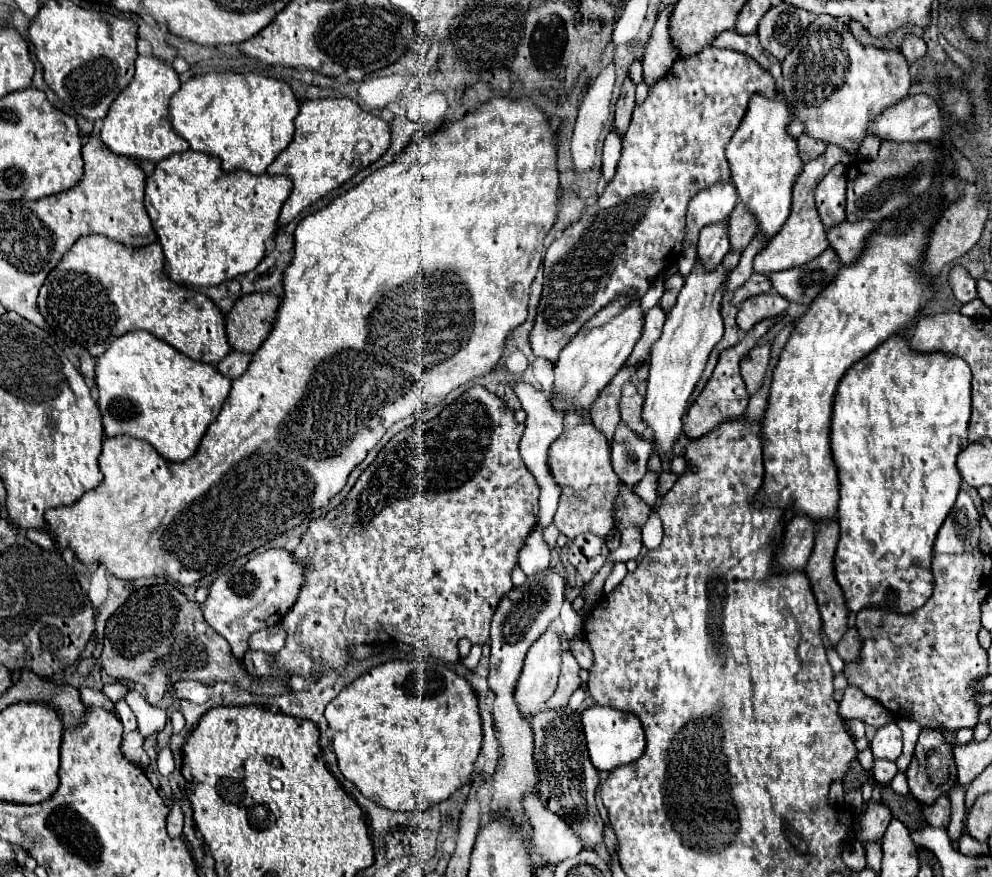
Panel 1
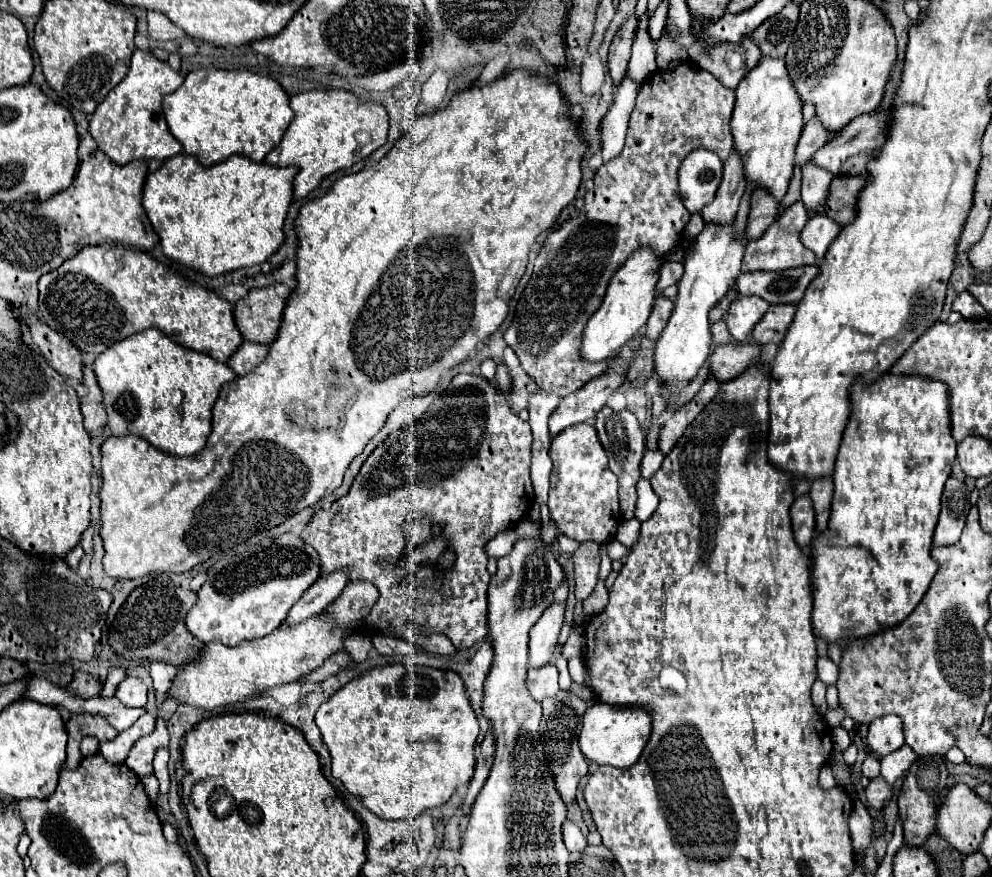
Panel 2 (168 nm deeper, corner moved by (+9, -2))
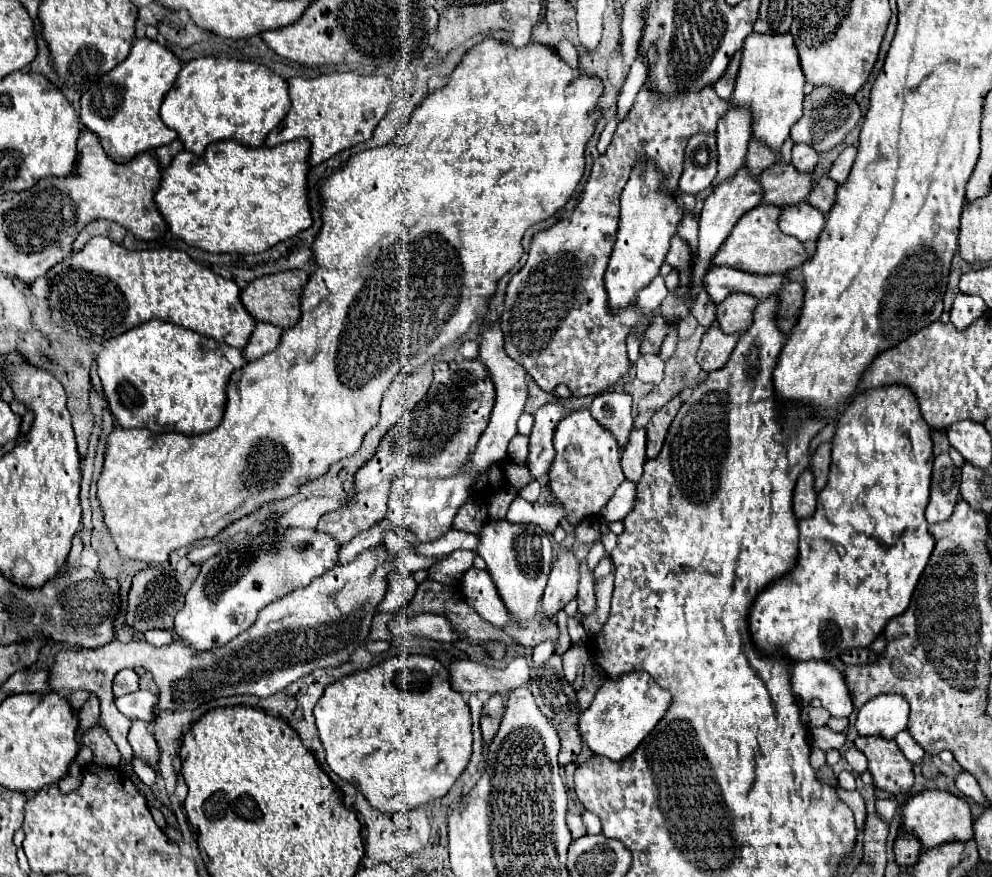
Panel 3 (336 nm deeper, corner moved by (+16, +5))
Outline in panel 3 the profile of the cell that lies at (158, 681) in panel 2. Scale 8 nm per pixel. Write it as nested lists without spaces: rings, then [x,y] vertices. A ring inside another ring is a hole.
[[[158,628],[156,630],[148,630],[144,636],[154,646],[166,646],[166,644],[170,644],[174,640],[174,636],[172,636],[170,630],[158,630]]]

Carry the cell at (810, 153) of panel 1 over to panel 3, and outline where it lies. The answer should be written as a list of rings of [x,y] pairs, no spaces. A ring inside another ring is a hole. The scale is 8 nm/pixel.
[[[814,86],[814,90],[804,98],[804,114],[792,126],[790,136],[796,144],[802,142],[812,146],[816,152],[828,152],[844,140],[844,136],[858,124],[860,118],[862,118],[862,110],[854,96],[840,94],[830,86]]]

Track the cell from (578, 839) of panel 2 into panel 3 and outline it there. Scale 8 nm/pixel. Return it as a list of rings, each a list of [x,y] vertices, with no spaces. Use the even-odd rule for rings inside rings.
[[[568,814],[568,828],[574,838],[580,838],[586,834],[586,826],[584,826],[580,814]]]

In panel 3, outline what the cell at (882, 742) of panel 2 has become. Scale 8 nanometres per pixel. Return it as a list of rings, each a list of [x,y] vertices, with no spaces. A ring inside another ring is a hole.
[[[898,694],[876,696],[860,708],[856,728],[860,736],[880,734],[882,738],[894,738],[908,726],[910,706]]]

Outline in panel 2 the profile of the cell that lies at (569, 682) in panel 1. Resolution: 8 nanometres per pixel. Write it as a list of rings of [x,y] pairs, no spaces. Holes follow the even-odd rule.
[[[553,663],[545,665],[543,669],[529,669],[527,675],[527,689],[535,701],[543,701],[545,697],[555,697],[559,693],[559,671]]]

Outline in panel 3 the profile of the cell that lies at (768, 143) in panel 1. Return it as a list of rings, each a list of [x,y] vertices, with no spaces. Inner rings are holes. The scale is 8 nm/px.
[[[752,32],[742,48],[742,64],[736,78],[736,90],[732,94],[732,102],[738,106],[752,108],[752,134],[754,138],[766,142],[770,148],[780,150],[784,140],[790,134],[790,128],[802,114],[802,100],[804,100],[804,72],[800,68],[800,56],[794,46],[794,38],[790,32],[786,34],[756,34]]]

